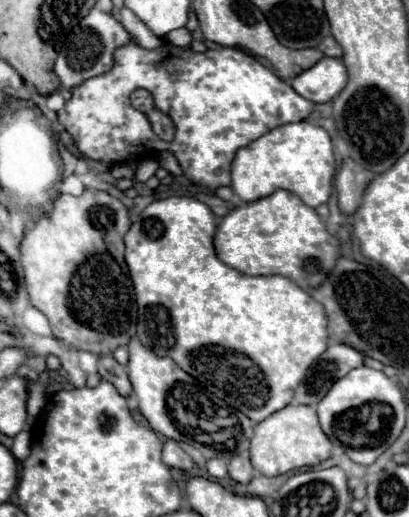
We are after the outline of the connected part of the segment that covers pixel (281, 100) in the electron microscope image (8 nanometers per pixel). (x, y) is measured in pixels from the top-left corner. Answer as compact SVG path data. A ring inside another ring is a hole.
M132 40L130 44L116 50L114 62L116 64L108 74L90 78L82 86L72 90L72 98L58 112L60 124L74 138L82 156L100 160L100 162L122 164L130 156L138 156L138 154L154 156L162 150L168 150L178 158L178 164L182 166L184 174L194 184L206 186L210 190L230 184L230 164L232 164L232 158L238 148L260 138L268 130L274 130L276 126L282 126L288 122L300 122L300 120L308 118L314 108L314 104L306 98L302 98L288 82L278 78L274 72L270 72L266 66L262 66L258 60L254 60L250 54L246 54L244 50L238 50L238 48L218 46L218 48L198 54L190 48L176 48L174 44L164 42L156 50L144 50ZM136 88L148 90L154 98L156 110L160 110L172 118L172 122L176 126L176 136L172 142L160 140L154 134L146 114L142 114L130 106L128 96Z

